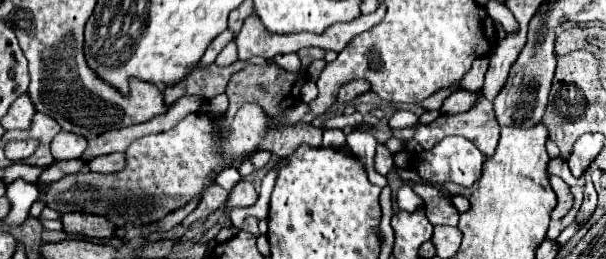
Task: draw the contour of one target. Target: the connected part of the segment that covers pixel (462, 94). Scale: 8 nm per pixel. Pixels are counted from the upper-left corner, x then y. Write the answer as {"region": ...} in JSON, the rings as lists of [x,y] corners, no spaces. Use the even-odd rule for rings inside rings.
{"region":[[[460,89],[456,91],[452,97],[448,97],[442,105],[442,111],[446,113],[464,113],[470,109],[472,103],[476,103],[476,99],[480,99],[480,91],[468,91],[468,89]]]}

